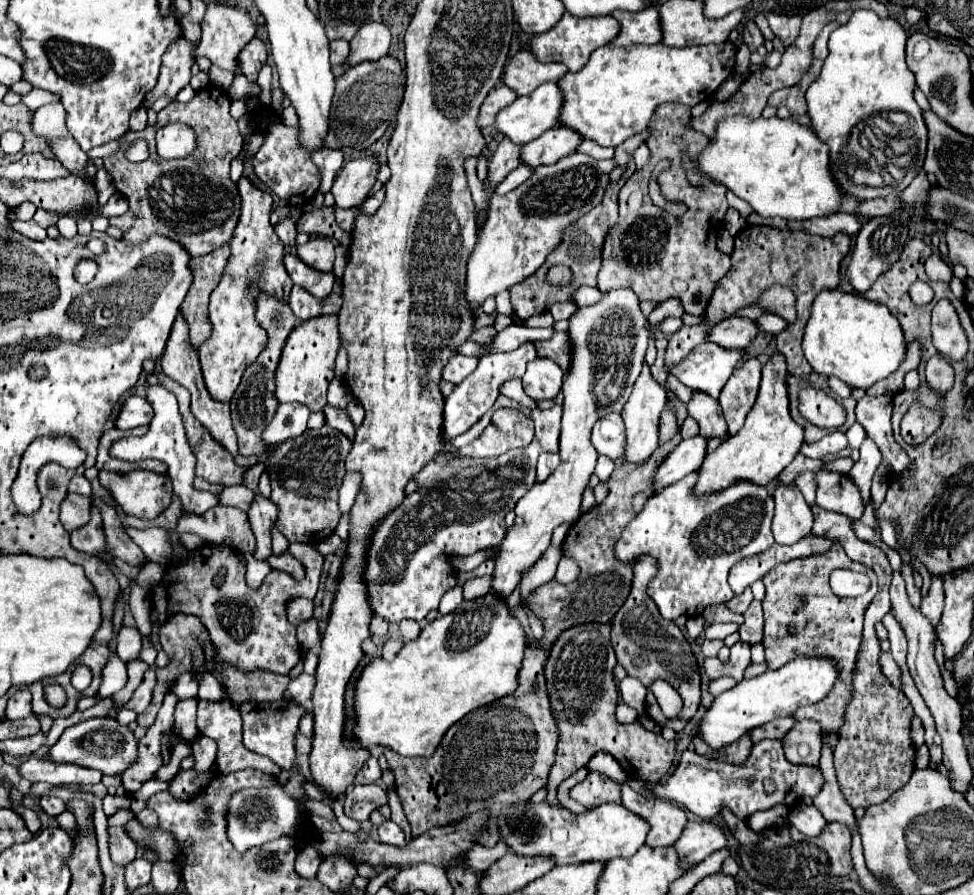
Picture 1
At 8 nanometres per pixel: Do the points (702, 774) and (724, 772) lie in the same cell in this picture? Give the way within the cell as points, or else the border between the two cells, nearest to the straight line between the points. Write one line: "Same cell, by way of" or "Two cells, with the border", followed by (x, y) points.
Same cell, by way of (700, 776), (718, 781)

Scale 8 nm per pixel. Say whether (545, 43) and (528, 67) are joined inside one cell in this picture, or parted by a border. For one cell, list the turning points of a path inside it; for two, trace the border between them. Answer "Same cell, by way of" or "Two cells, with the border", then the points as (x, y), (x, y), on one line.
Two cells, with the border (527, 47), (536, 55), (536, 60), (539, 60), (543, 63), (557, 62), (566, 65), (570, 69), (570, 72)

